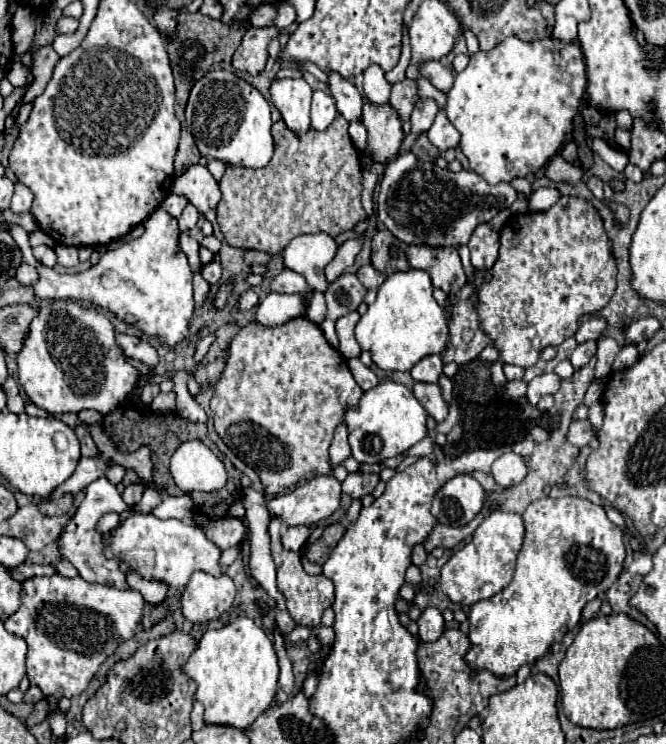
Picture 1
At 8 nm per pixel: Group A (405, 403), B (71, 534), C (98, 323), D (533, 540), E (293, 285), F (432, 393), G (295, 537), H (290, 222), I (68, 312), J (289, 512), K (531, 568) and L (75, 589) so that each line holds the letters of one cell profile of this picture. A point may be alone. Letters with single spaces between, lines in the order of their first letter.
A
B
C I
D K
E
F
G
H
J
L

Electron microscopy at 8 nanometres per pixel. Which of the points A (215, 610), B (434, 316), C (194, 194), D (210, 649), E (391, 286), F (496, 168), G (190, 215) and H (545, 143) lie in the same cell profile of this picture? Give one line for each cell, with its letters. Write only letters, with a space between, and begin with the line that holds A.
A
B E
C
D
F H
G

